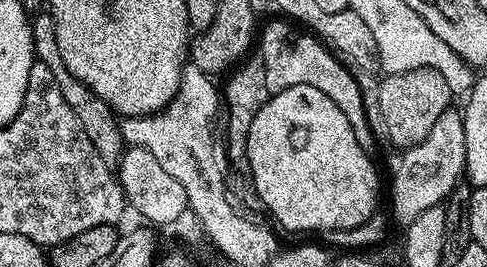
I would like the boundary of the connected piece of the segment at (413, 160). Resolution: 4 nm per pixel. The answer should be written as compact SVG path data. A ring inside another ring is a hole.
M458 109L440 113L436 125L432 125L432 133L428 133L424 141L401 152L402 160L390 183L390 207L402 225L410 224L426 209L445 204L455 187L459 186L465 169L465 131L462 118L463 112Z

